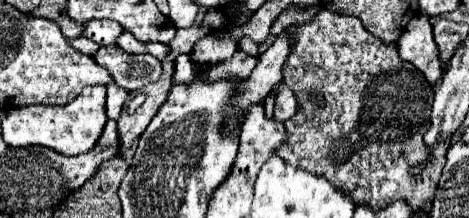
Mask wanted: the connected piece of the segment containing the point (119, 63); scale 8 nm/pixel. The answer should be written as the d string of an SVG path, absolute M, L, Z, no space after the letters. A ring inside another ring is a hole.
M117 45L101 47L95 53L95 61L105 67L115 83L127 91L137 91L149 83L155 83L161 77L161 61L149 53L143 55L129 55ZM141 85L141 87L135 87Z

